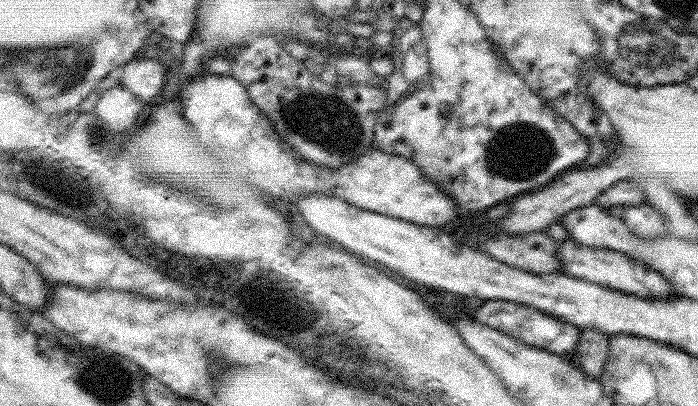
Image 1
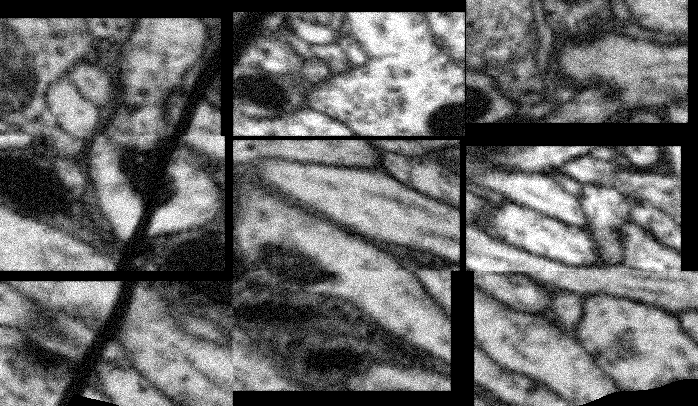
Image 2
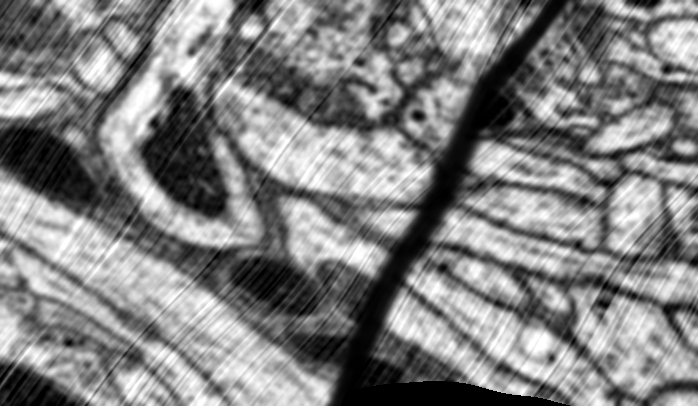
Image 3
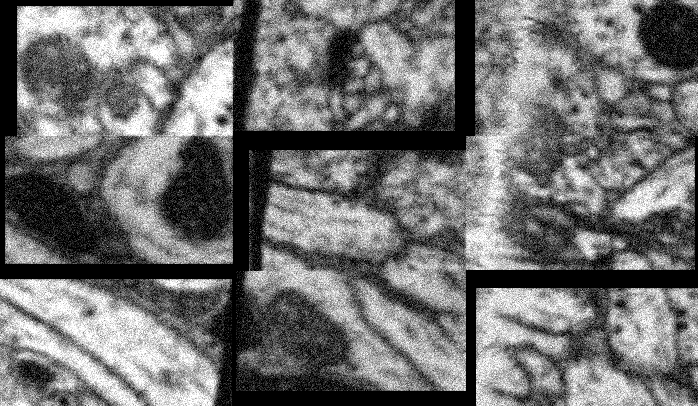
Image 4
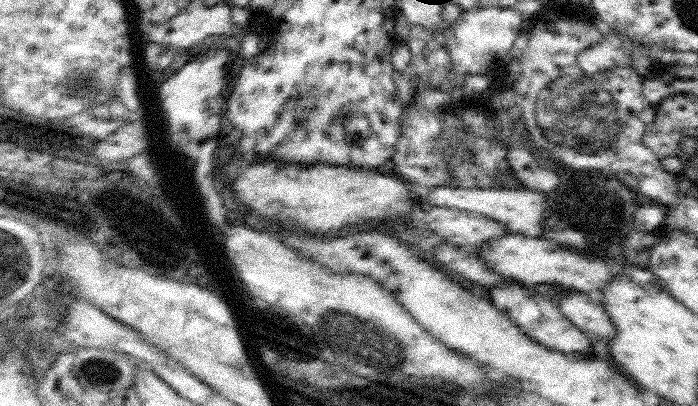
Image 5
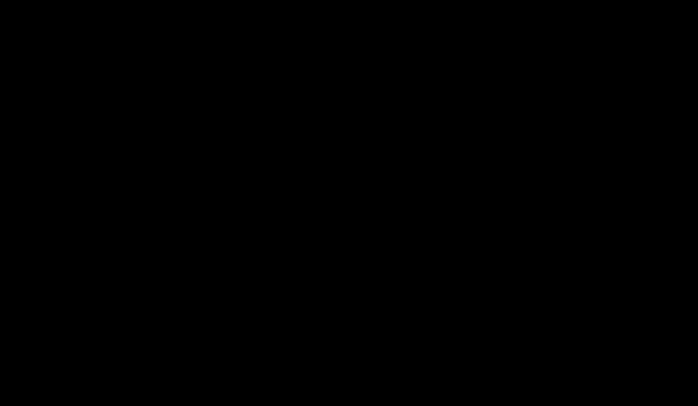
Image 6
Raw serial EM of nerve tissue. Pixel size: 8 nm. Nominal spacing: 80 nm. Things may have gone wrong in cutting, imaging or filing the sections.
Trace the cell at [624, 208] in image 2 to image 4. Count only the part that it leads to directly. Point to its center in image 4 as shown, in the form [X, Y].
[641, 327]

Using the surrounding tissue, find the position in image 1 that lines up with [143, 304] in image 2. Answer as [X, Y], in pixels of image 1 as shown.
[208, 322]

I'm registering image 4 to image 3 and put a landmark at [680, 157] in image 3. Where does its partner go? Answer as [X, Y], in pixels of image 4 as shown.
[671, 236]

